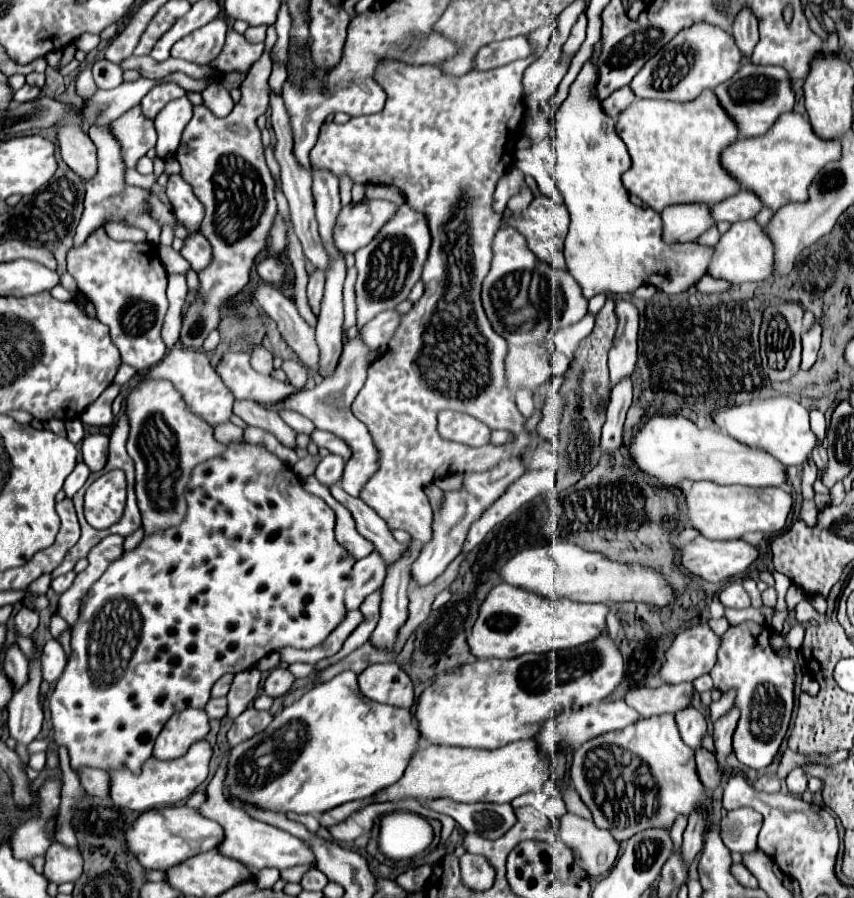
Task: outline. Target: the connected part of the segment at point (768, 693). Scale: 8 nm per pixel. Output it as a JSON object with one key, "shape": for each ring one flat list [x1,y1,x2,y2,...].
{"shape":[[745,621,741,625,729,627,725,635,721,635,721,647,717,651,717,663,711,669,711,679,715,683,715,689,735,689,735,707,741,711,737,729,733,733,733,753,739,759,739,763,751,767,751,769,763,769,767,767,773,757,777,755,777,749,787,733,791,711,793,711,793,683,795,683,795,665,789,657,781,657,777,651,769,645,771,629,767,625,759,625,755,621]]}

